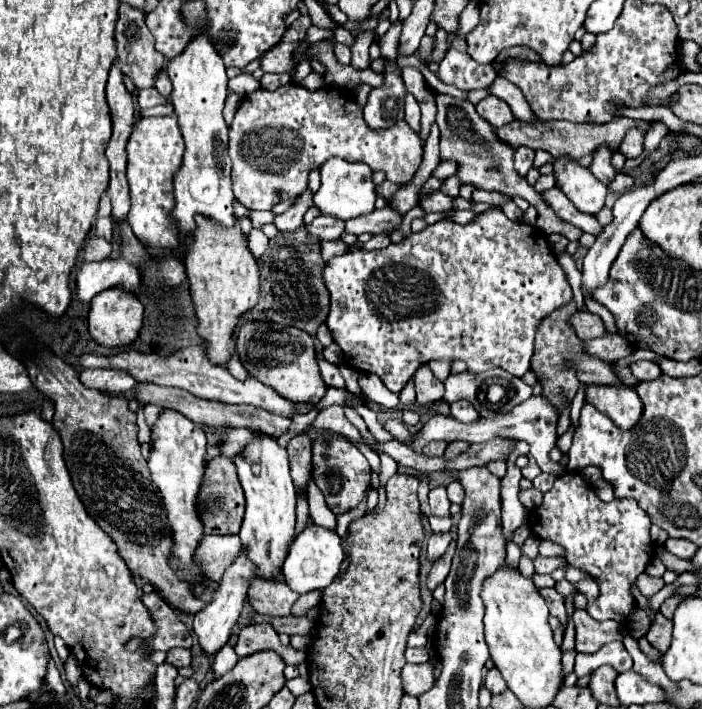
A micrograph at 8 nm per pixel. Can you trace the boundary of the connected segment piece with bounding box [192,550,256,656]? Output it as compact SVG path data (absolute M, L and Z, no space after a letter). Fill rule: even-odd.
M242 550L242 554L238 556L238 560L230 568L226 568L226 572L224 572L224 576L220 580L220 586L214 592L214 600L204 610L200 610L194 616L192 630L198 636L198 642L200 642L200 646L202 646L202 650L204 650L206 656L214 656L228 642L232 626L236 624L236 620L238 620L238 616L242 612L242 606L246 602L246 590L248 590L248 580L250 578L256 578L254 564L248 560L246 550Z

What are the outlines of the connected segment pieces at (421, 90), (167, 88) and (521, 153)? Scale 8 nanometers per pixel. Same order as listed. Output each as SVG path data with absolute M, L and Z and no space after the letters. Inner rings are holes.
M404 66L404 68L400 68L400 74L402 74L402 80L406 84L406 90L416 98L416 102L418 102L418 106L422 110L422 132L420 132L420 138L426 140L428 128L430 128L430 124L434 122L434 116L436 116L434 94L426 86L424 76L422 76L420 70L416 70L412 66Z
M162 68L162 70L156 74L154 80L156 80L156 82L154 82L154 88L156 88L162 96L170 96L170 92L172 92L172 84L170 84L170 78L168 78L166 68Z
M518 148L514 154L514 168L516 172L524 178L528 174L528 170L532 168L532 160L534 160L534 152L530 148Z

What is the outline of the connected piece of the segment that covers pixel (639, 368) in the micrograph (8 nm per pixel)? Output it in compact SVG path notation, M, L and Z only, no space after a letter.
M632 362L630 370L638 380L656 380L662 374L654 362Z

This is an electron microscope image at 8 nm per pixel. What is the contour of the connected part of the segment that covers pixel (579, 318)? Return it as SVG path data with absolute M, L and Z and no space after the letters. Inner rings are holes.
M578 310L570 318L570 326L574 328L576 336L582 338L582 340L592 340L592 338L598 338L598 336L606 334L606 328L604 328L600 316L590 314L588 310Z

